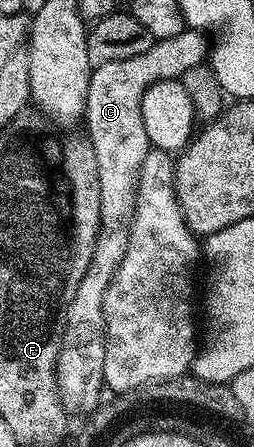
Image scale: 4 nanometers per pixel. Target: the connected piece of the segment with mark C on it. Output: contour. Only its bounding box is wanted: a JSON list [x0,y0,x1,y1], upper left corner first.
[56,29,208,415]

